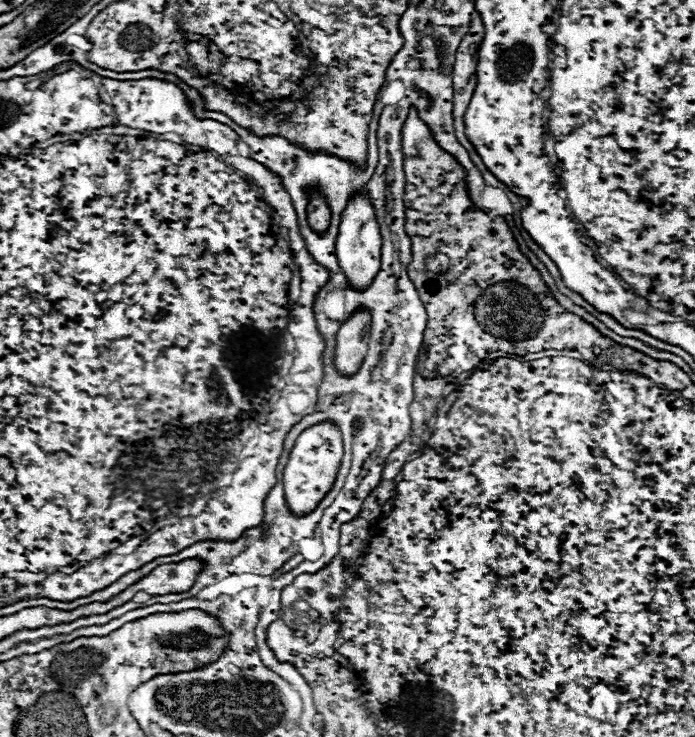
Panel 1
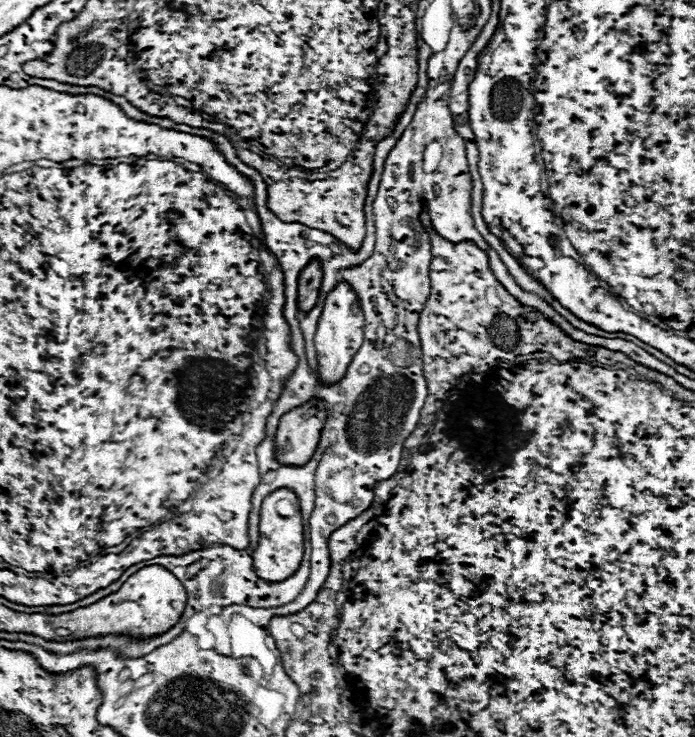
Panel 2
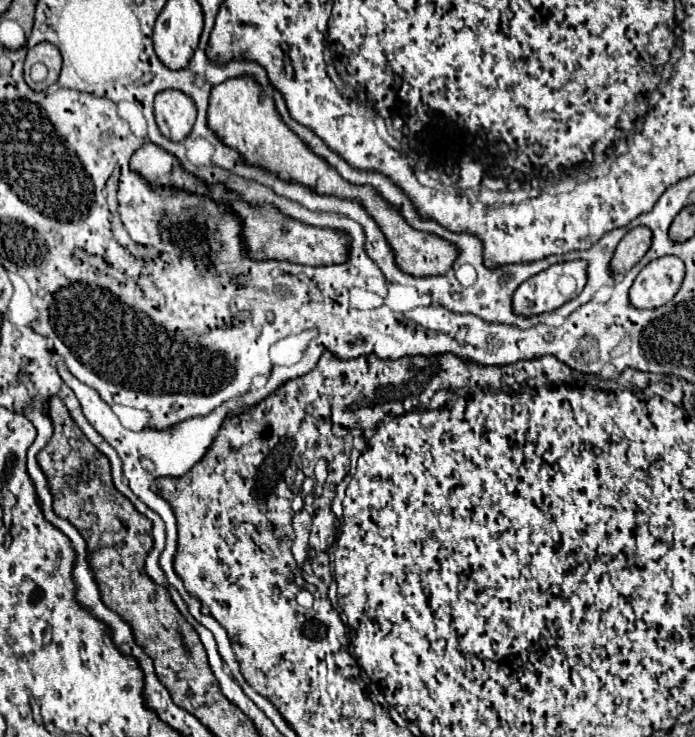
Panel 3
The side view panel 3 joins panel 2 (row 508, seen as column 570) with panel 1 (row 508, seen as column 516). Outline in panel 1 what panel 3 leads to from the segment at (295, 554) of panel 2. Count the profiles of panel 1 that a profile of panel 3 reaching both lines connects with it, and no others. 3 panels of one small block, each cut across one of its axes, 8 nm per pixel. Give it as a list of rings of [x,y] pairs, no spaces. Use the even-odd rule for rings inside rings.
[[[320,422],[312,428],[306,428],[298,436],[298,440],[290,452],[288,464],[284,468],[284,476],[282,476],[288,508],[296,516],[312,512],[318,506],[318,502],[332,490],[336,472],[340,468],[340,460],[342,460],[342,436],[334,424]]]

